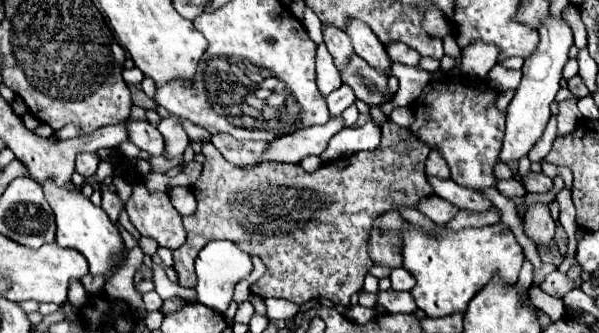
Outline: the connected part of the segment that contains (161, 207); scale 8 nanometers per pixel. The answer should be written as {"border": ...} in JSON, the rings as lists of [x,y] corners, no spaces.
{"border":[[[123,172],[123,176],[131,178],[133,182],[133,194],[127,202],[127,212],[129,212],[129,220],[131,224],[139,230],[141,236],[149,236],[149,238],[155,238],[159,242],[159,246],[165,246],[165,248],[171,248],[171,250],[177,250],[181,244],[185,244],[185,228],[181,224],[181,214],[175,210],[175,206],[171,204],[171,198],[167,192],[151,192],[143,180],[133,172]]]}

